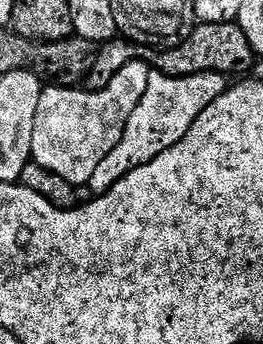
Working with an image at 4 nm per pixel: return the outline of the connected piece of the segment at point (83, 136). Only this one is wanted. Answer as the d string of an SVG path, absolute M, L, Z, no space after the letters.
M130 60L102 89L72 85L43 88L32 131L33 164L60 175L69 185L89 186L96 167L120 143L129 116L153 82L153 68L144 61Z

